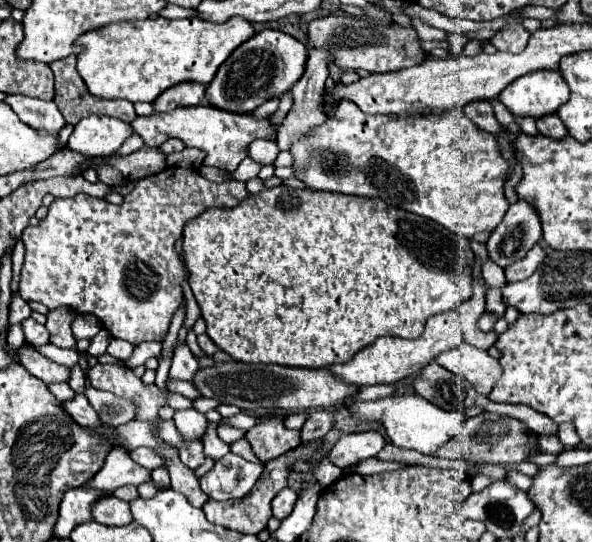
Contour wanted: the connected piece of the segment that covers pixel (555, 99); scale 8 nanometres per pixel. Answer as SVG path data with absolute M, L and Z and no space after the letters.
M540 70L526 74L514 84L506 86L498 100L514 116L542 118L556 114L556 110L570 98L570 90L558 70Z

